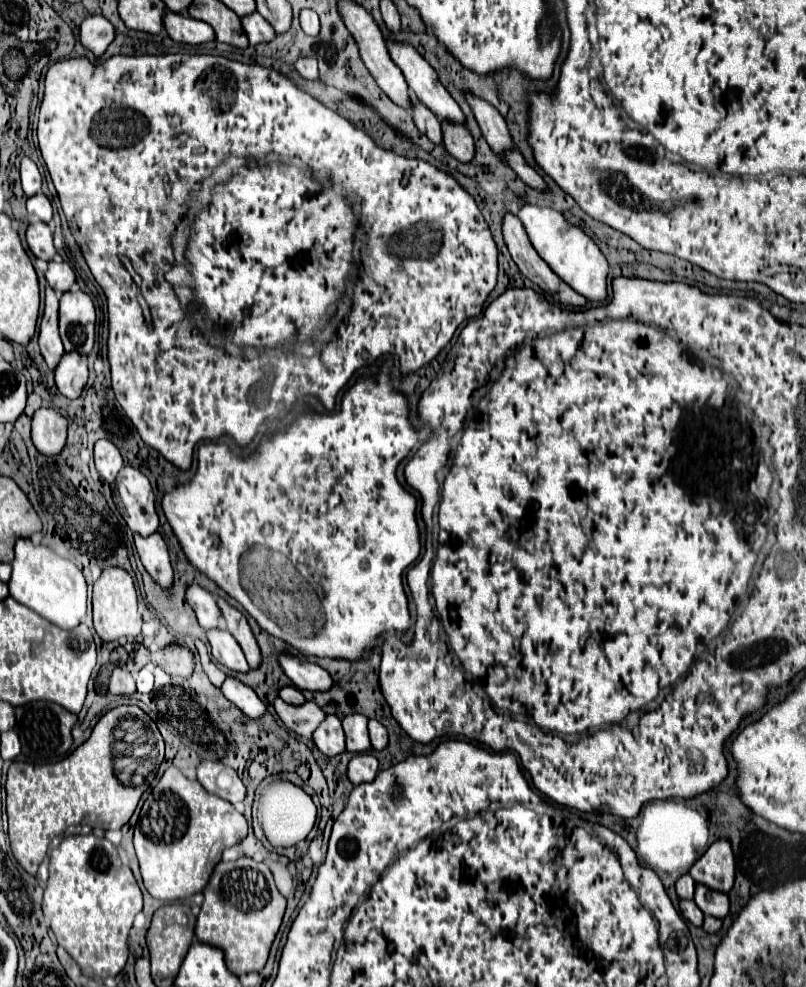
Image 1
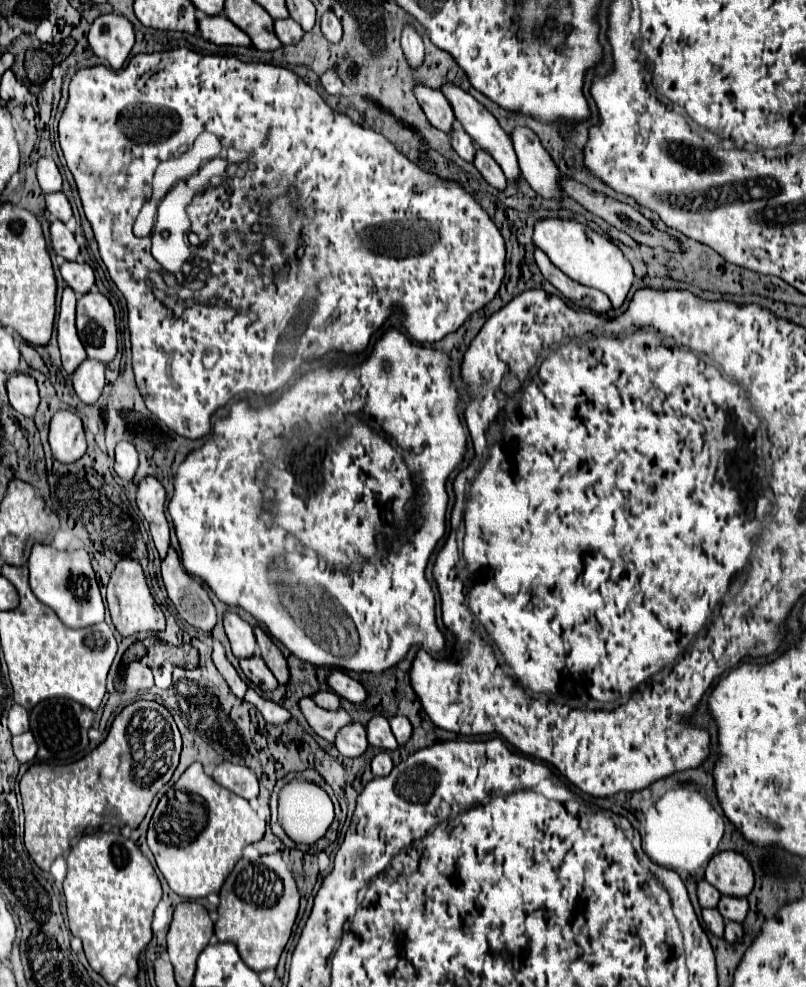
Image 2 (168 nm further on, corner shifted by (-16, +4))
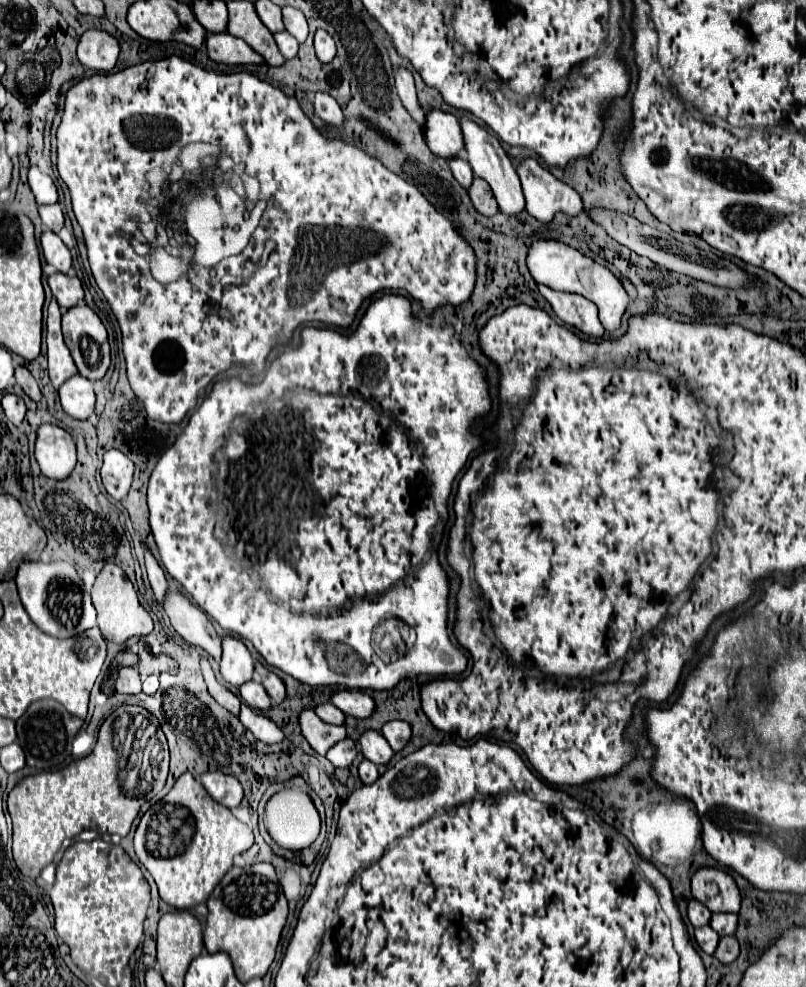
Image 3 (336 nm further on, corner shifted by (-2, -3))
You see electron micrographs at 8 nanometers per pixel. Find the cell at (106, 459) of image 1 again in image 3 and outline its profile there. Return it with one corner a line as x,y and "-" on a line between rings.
110,449
104,453
104,465
100,469
100,475
102,475
102,485
108,491
108,495
120,501
122,497
126,497
130,489
132,475
134,475
134,463
126,459
122,451

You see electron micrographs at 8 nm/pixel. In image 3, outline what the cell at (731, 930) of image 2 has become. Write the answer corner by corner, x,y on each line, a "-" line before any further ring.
730,935
730,937
722,937
722,939
720,939
720,945
718,945
714,957
716,957
720,963
732,963
732,961
738,957
738,953
740,953
738,941
736,941
736,937

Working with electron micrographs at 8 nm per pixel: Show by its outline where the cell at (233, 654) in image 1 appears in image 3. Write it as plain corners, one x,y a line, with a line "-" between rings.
248,681
240,687
240,697
242,701
246,701
252,709
258,709
258,711
266,711
266,709
272,709
272,699
268,697
266,689
258,683
258,681

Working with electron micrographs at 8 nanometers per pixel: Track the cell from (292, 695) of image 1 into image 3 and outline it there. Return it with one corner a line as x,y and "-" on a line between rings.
322,703
322,705
318,705
314,711
318,713
318,717
320,717
322,721
332,723
332,725
344,725
344,721
346,721
346,715
344,715
338,707
334,707
332,703

